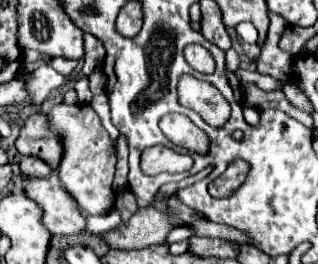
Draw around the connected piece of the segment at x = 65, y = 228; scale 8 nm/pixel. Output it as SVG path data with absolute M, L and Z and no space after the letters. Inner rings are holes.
M53 172L49 178L27 178L27 196L41 204L45 216L43 224L53 234L85 234L87 218L77 200L63 188L59 176Z

